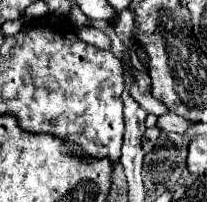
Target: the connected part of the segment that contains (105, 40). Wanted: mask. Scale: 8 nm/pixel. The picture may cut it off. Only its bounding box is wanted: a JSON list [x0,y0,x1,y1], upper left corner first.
[77,27,111,49]

